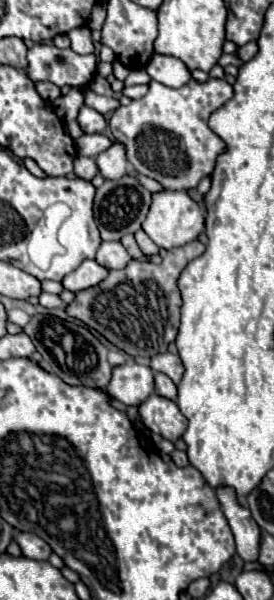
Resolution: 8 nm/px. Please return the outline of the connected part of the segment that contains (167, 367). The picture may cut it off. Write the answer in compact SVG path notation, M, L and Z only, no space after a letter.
M165 352L165 354L157 354L151 358L151 368L155 372L163 372L167 374L175 384L181 380L183 376L183 362L179 356L171 354L171 352Z

